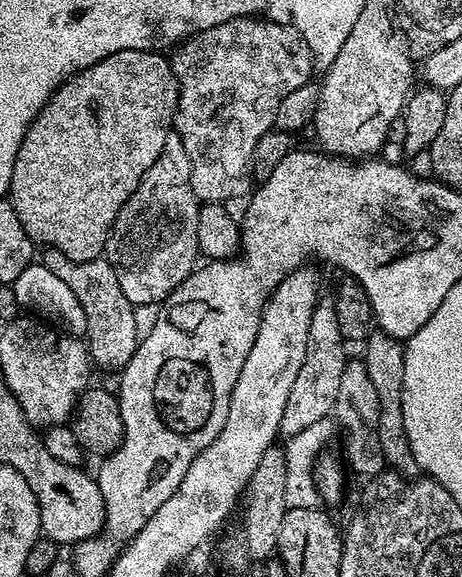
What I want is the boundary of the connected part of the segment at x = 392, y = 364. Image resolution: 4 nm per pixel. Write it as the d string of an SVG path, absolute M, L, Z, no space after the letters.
M375 330L366 337L362 360L367 366L367 374L374 383L379 399L379 422L376 423L376 434L379 446L382 447L386 465L406 479L414 479L420 475L420 468L411 454L410 440L407 438L406 427L403 426L402 384L404 367L406 366L405 350L402 341L395 339L386 332Z

